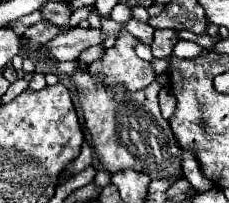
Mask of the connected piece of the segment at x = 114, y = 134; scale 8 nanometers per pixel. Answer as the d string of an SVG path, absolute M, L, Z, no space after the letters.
M87 69L83 71L77 71L75 75L71 75L71 81L77 85L77 91L79 91L79 99L81 99L81 109L85 113L85 125L91 133L91 141L93 141L93 149L99 157L99 161L103 163L103 167L109 171L109 173L121 173L125 169L135 169L135 171L143 171L147 173L151 179L167 179L171 185L177 183L179 179L183 179L183 159L181 159L181 149L179 149L179 143L175 141L175 135L171 133L171 127L169 123L161 117L161 111L159 111L159 105L157 105L157 93L161 89L159 85L159 77L167 79L167 71L165 73L159 73L157 79L147 85L145 89L141 91L125 91L125 89L109 89L105 85L101 85L97 79L93 79L89 75Z

